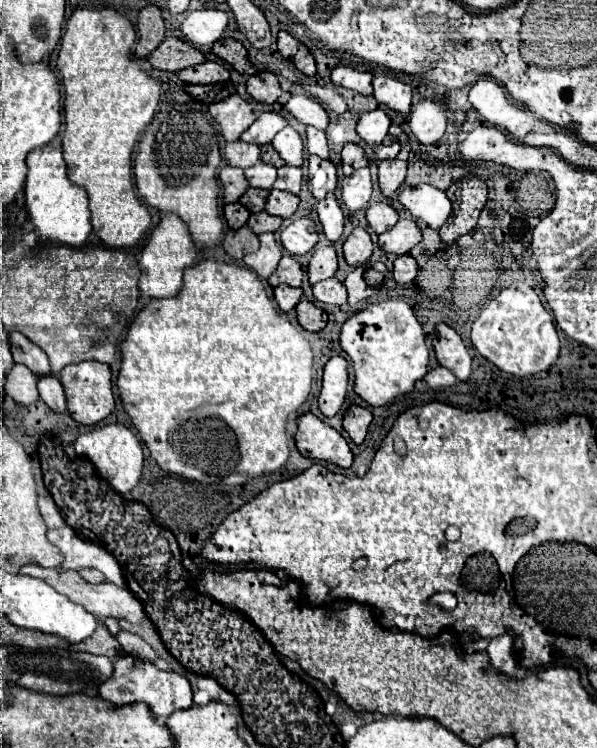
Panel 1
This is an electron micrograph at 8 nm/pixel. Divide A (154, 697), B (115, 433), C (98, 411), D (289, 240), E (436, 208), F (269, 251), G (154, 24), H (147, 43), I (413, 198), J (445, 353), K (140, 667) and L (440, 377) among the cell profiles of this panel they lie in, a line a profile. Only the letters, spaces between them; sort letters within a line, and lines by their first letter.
A K
B
C
D
E I
F
G H
J
L

